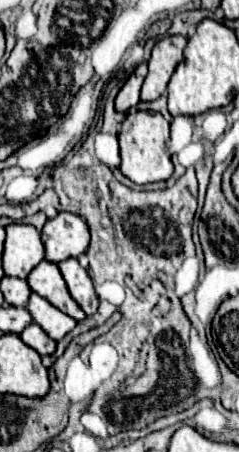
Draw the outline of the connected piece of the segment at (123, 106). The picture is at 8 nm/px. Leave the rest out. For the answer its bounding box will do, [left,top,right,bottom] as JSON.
[116,62,148,112]

